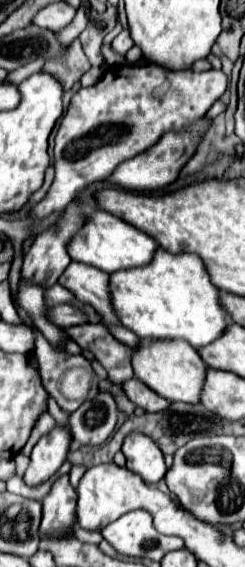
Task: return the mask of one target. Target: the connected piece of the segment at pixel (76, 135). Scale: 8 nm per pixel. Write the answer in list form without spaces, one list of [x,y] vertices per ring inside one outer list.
[[[147,64],[141,68],[137,68],[137,66],[107,68],[95,86],[81,88],[71,98],[71,104],[69,104],[69,108],[61,120],[59,132],[55,136],[55,164],[53,164],[55,180],[49,188],[47,196],[39,204],[35,204],[35,208],[31,210],[31,216],[43,218],[55,210],[67,208],[79,190],[83,190],[91,182],[109,178],[121,162],[125,162],[125,160],[145,152],[153,144],[157,144],[157,140],[161,140],[161,136],[165,132],[181,130],[181,128],[189,126],[193,120],[205,116],[207,110],[213,106],[213,102],[217,98],[221,98],[221,94],[227,90],[227,82],[229,82],[229,78],[223,70],[169,72],[155,64]]]

